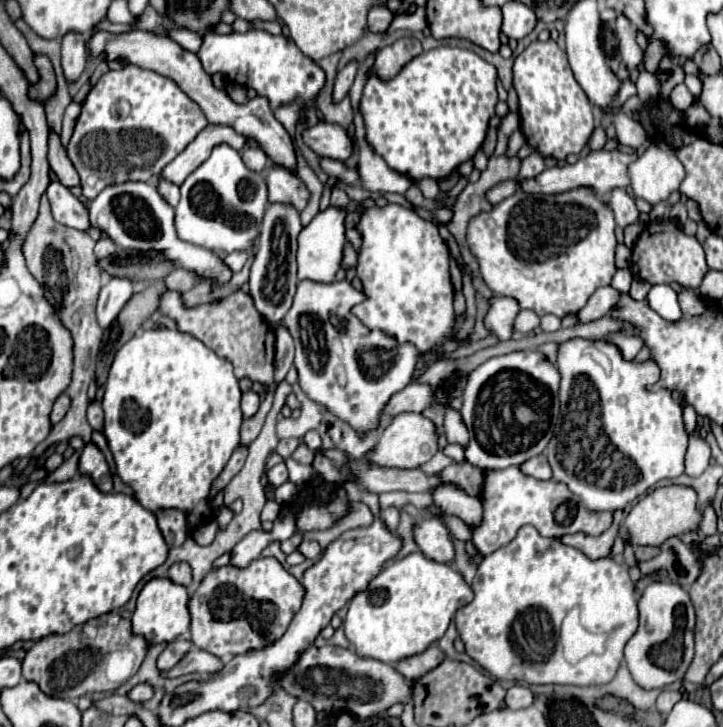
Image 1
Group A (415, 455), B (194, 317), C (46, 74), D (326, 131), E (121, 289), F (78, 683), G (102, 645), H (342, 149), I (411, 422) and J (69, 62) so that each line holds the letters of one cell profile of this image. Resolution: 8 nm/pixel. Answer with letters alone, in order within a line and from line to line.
A I
B
C
D H
E
F G
J

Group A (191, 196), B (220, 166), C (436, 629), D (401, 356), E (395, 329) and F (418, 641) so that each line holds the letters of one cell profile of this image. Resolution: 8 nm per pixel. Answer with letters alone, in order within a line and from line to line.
A B
C F
D
E

